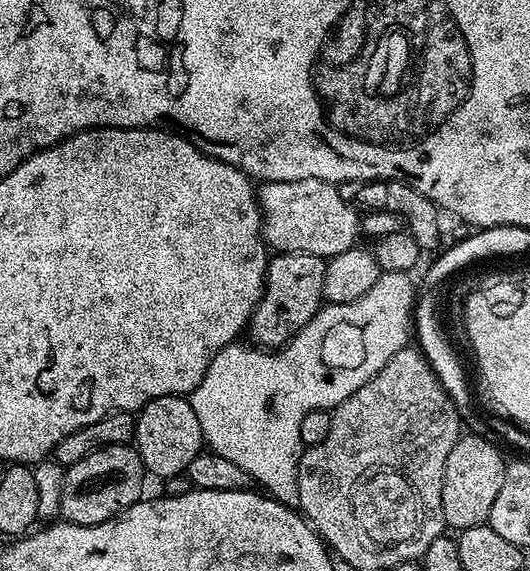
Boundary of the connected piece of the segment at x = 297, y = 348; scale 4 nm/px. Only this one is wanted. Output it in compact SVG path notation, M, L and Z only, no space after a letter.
M379 273L376 284L372 284L372 288L368 288L368 292L364 292L364 296L360 296L360 300L345 302L344 304L323 305L318 314L312 316L312 320L308 320L308 324L304 324L304 328L300 328L300 332L296 332L296 336L291 338L281 348L275 350L259 348L254 344L242 346L243 343L237 341L231 342L229 346L226 346L220 352L216 352L212 364L208 364L208 372L204 372L204 380L200 380L200 384L196 384L196 388L188 396L192 404L192 412L196 412L196 420L200 420L200 428L202 429L205 445L213 453L224 456L224 460L232 460L232 464L237 464L238 467L244 468L246 475L255 483L259 482L257 485L269 497L287 504L297 501L298 460L302 458L304 449L300 440L300 420L304 420L304 416L308 416L308 412L313 410L333 411L334 407L340 405L344 400L348 400L348 396L352 396L352 392L356 392L356 388L368 384L368 380L372 380L372 376L376 376L376 372L380 372L380 368L384 368L384 364L388 364L388 360L392 360L392 356L396 356L396 352L400 352L411 341L412 323L406 318L406 285L411 281L412 278L409 273Z

